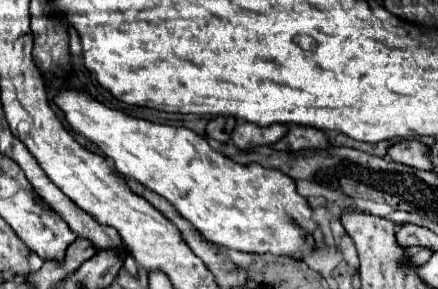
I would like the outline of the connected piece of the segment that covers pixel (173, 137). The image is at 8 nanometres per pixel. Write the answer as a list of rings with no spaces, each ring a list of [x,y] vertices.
[[[59,89],[53,101],[55,101],[55,105],[63,111],[63,115],[65,115],[69,127],[71,127],[75,133],[79,133],[81,137],[85,137],[85,139],[89,139],[91,143],[95,143],[95,145],[115,163],[115,167],[117,167],[117,171],[119,171],[121,175],[131,177],[131,179],[139,181],[143,187],[147,187],[147,189],[155,191],[157,195],[165,197],[165,199],[181,213],[181,217],[185,217],[191,225],[195,225],[195,227],[205,235],[207,241],[217,243],[217,245],[223,245],[223,247],[229,247],[229,249],[247,251],[247,253],[267,253],[267,251],[269,251],[269,253],[273,253],[273,255],[291,255],[291,257],[301,257],[303,251],[311,253],[311,247],[305,245],[305,237],[307,237],[307,235],[305,235],[305,229],[311,231],[313,225],[315,225],[313,219],[311,219],[311,207],[309,207],[309,203],[305,201],[305,197],[301,197],[301,195],[295,191],[295,181],[293,181],[291,177],[287,177],[285,173],[281,173],[281,171],[277,171],[277,169],[265,169],[265,167],[261,167],[261,165],[257,165],[257,163],[249,163],[249,165],[235,163],[235,161],[231,161],[229,157],[225,157],[221,151],[213,149],[205,137],[201,137],[199,133],[195,133],[195,131],[191,131],[191,129],[187,129],[187,127],[171,127],[171,125],[151,123],[151,121],[147,121],[147,119],[135,119],[135,117],[131,117],[131,115],[125,115],[125,113],[121,113],[121,111],[117,111],[117,109],[109,109],[107,105],[99,103],[99,101],[93,99],[85,89]]]

